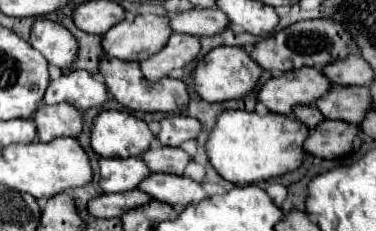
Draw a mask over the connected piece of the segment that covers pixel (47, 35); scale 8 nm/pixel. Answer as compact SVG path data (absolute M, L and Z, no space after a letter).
M38 18L30 30L30 46L38 50L48 64L66 68L74 62L78 44L76 38L58 22Z

